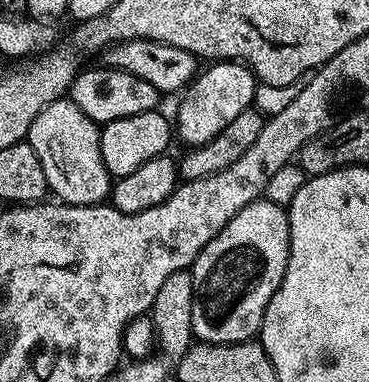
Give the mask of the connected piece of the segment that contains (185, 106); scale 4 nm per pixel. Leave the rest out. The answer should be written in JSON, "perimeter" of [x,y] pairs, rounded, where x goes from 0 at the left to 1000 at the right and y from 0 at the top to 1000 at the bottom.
{"perimeter":[[[610,154],[577,162],[572,170],[577,173],[558,186],[553,181],[547,188],[539,188],[512,228],[496,241],[488,259],[493,264],[482,275],[482,296],[472,301],[472,338],[480,361],[485,353],[501,372],[499,380],[509,385],[569,372],[596,343],[607,343],[607,335],[618,332],[621,322],[640,312],[642,301],[656,298],[659,291],[688,270],[686,259],[694,249],[694,228],[699,230],[699,209],[675,181],[675,173],[656,168],[656,162]]]}

